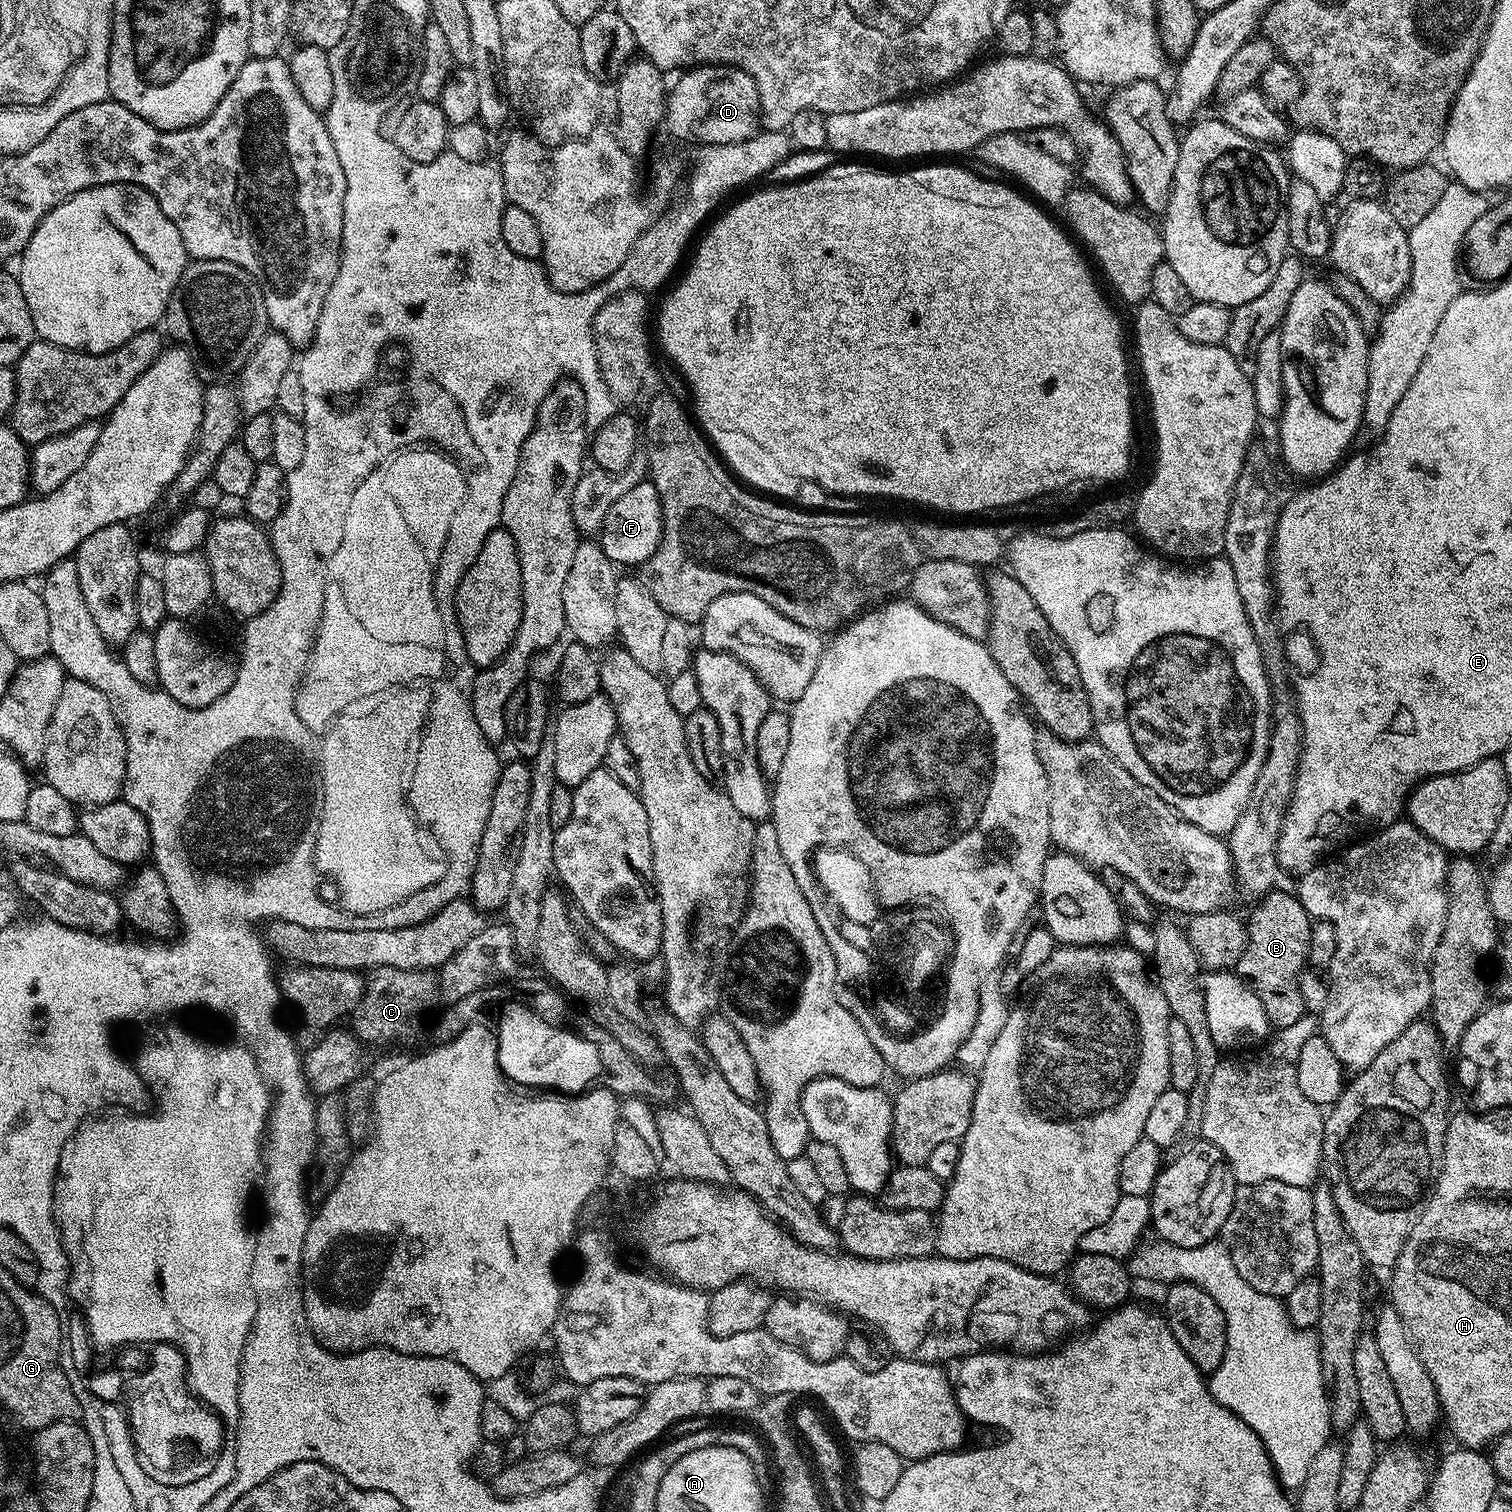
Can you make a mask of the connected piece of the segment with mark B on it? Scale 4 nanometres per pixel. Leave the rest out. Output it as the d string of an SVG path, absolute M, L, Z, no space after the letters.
M1273 890L1259 897L1256 909L1246 916L1248 945L1234 969L1237 976L1248 981L1258 994L1268 1015L1268 1023L1279 1030L1305 1015L1300 993L1300 974L1308 961L1313 919L1302 906L1299 895Z

